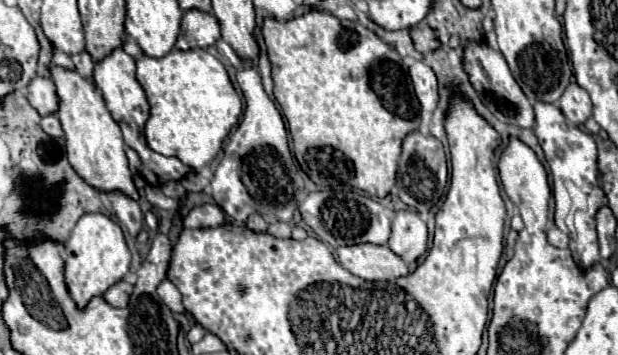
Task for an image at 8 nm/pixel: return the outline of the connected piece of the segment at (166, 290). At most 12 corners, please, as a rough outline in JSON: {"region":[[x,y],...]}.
{"region":[[171,281],[159,285],[157,293],[173,313],[185,313],[181,293]]}

